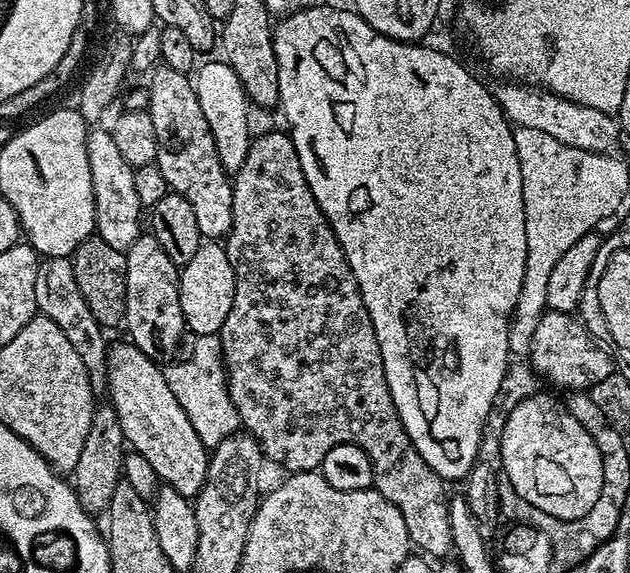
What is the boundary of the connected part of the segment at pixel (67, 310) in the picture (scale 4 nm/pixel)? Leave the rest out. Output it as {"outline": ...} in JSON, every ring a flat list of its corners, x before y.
{"outline":[[51,256,44,257,38,262,35,273,35,301,38,312,58,324,70,340,71,347,78,352,79,359,87,369,93,395,104,396,108,390,106,355,109,343,108,340,105,341,104,328,95,319,95,315,91,314,91,309,83,298,79,283,75,280,75,271,70,258]]}

